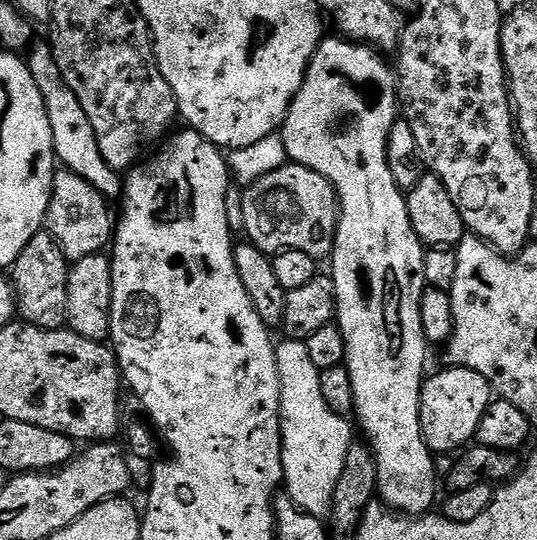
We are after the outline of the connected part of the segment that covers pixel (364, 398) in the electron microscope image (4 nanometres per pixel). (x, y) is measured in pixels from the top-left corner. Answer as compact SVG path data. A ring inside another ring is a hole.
M324 39L319 43L319 50L313 55L311 60L311 66L307 68L307 74L305 79L301 83L301 87L297 91L297 95L293 99L293 103L289 107L287 112L287 118L283 120L281 126L281 136L283 143L285 145L285 151L287 152L288 158L296 165L304 165L309 167L313 171L317 171L321 175L325 175L329 180L331 180L331 185L335 188L335 196L339 199L339 222L335 228L335 245L331 249L331 256L329 258L329 264L331 264L331 270L329 270L329 276L331 282L335 284L335 311L337 314L337 324L339 330L345 335L345 343L347 344L347 360L345 362L349 375L351 376L351 382L353 383L353 399L355 400L355 411L353 414L354 420L357 422L359 420L359 425L363 428L363 433L365 436L366 444L371 446L373 455L375 456L375 463L377 465L377 493L381 498L382 504L386 505L388 509L392 511L398 511L403 515L423 515L428 512L427 509L435 501L435 484L437 484L437 478L435 472L433 471L433 454L430 449L427 448L425 439L421 435L421 423L419 422L419 400L421 399L421 391L423 390L423 382L425 380L425 372L423 373L423 368L427 365L427 352L429 352L429 346L425 335L423 334L423 328L421 327L421 299L423 298L423 290L425 288L425 282L423 280L423 255L425 252L425 246L422 241L419 240L419 236L413 231L411 226L411 220L409 219L409 211L407 210L407 199L404 190L400 189L399 184L393 179L393 171L389 171L389 163L387 162L387 140L389 139L389 131L393 127L393 123L397 119L397 77L391 69L386 65L384 58L380 56L378 52L372 46L365 45L362 43L356 43L354 41L348 41L346 39L334 39L335 41L330 41L330 39Z

